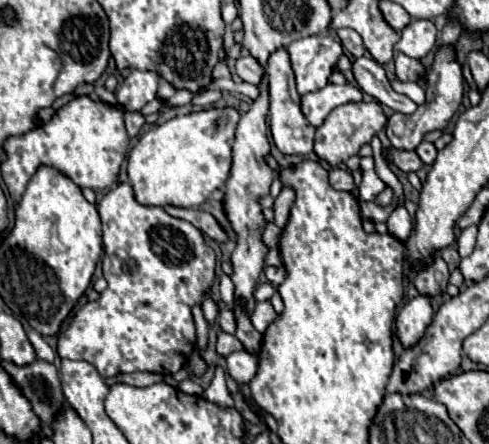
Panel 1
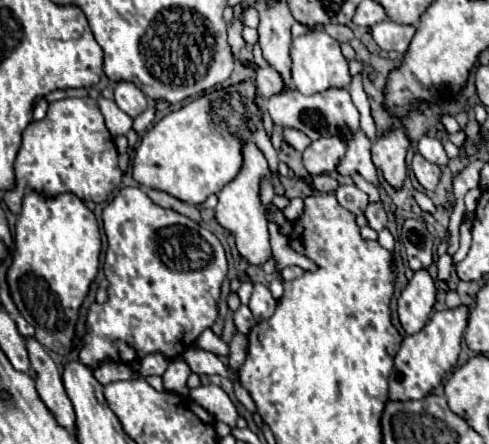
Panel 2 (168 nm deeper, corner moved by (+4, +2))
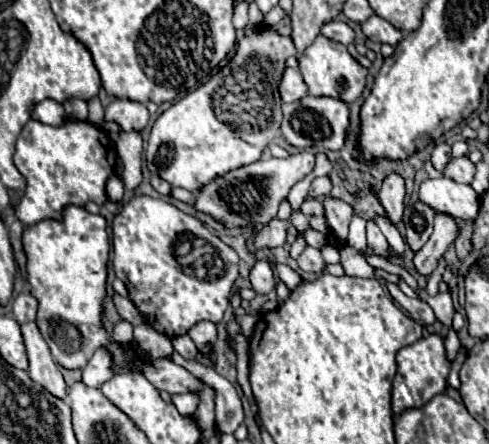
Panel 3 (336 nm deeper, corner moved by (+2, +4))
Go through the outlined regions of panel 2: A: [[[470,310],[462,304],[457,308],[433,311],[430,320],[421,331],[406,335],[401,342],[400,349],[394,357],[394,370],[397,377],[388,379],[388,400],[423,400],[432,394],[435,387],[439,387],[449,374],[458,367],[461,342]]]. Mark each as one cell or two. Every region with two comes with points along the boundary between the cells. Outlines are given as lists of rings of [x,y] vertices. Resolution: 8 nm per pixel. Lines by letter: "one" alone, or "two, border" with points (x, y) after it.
A: one

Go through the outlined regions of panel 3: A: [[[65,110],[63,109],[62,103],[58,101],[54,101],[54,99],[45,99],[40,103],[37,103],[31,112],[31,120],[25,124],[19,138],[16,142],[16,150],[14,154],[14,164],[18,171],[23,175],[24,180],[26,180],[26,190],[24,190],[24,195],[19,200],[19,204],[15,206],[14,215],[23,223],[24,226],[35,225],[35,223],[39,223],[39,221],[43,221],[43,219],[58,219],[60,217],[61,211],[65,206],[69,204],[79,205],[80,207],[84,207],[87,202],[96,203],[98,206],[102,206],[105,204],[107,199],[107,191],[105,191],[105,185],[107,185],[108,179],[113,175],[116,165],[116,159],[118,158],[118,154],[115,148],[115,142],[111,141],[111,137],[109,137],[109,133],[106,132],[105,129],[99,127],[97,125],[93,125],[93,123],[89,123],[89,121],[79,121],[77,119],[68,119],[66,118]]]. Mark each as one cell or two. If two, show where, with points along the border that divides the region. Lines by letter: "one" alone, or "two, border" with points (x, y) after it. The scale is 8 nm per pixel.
A: two, border (31, 118), (53, 125), (60, 124), (66, 118)

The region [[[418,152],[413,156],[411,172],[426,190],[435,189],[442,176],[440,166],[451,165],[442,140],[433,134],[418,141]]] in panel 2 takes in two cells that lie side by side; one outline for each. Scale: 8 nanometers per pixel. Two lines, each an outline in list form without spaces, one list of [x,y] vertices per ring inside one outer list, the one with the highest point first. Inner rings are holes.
[[[435,134],[422,137],[418,141],[417,147],[420,155],[435,165],[446,166],[452,163],[445,152],[442,140]]]
[[[419,152],[413,156],[411,172],[415,174],[417,181],[426,190],[435,189],[442,176],[440,166],[435,165],[423,158]]]

